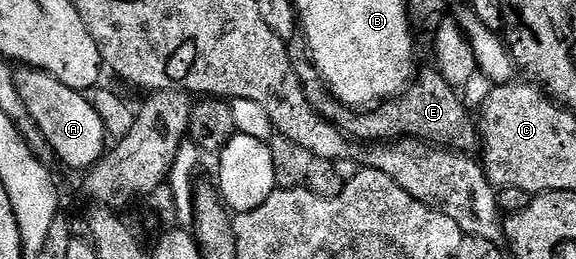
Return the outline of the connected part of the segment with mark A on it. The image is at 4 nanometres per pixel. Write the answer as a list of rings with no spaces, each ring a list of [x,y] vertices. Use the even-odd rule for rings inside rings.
[[[17,68],[16,86],[18,95],[22,95],[22,103],[26,103],[26,111],[42,131],[47,146],[52,147],[70,168],[91,170],[106,152],[106,132],[93,102],[81,90],[66,87],[66,83],[41,69]]]

